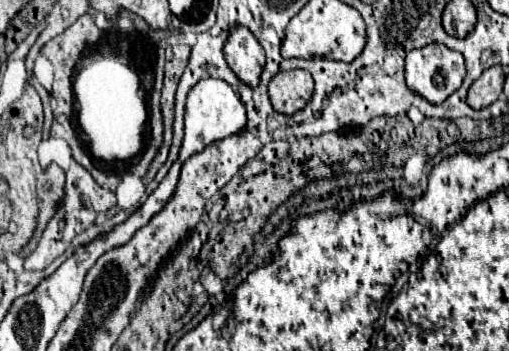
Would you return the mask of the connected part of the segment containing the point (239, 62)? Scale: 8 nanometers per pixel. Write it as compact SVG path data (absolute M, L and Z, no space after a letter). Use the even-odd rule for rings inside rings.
M235 25L229 31L229 37L223 45L223 55L233 69L233 73L249 87L257 85L257 79L261 75L261 67L265 65L265 53L259 41L253 37L253 33L243 27Z

